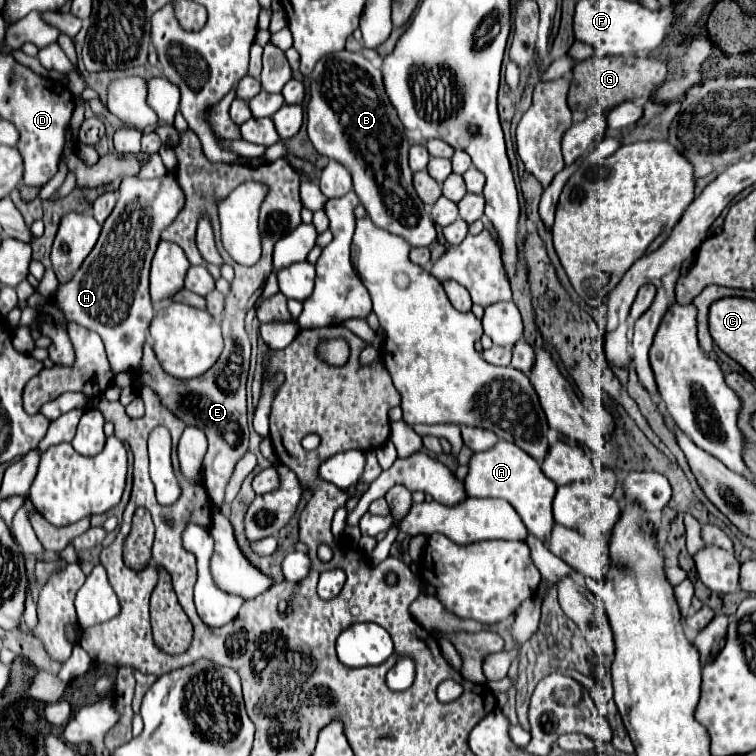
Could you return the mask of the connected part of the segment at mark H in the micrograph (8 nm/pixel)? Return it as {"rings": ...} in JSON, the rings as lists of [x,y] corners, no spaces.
{"rings":[[[174,173],[151,181],[141,181],[137,177],[123,179],[117,205],[103,223],[97,245],[75,271],[73,279],[61,283],[55,299],[51,299],[65,315],[65,321],[87,327],[103,339],[113,373],[129,371],[141,361],[147,327],[155,313],[149,297],[149,265],[161,229],[177,217],[181,205],[183,193]]]}

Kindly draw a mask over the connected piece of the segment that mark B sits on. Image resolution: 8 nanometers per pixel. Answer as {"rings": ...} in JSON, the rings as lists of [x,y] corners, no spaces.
{"rings":[[[337,51],[317,61],[313,73],[309,75],[307,135],[321,155],[339,161],[349,169],[353,177],[353,189],[375,225],[403,237],[411,247],[429,247],[435,241],[435,225],[413,189],[413,171],[407,165],[409,141],[405,137],[405,129],[397,117],[397,111],[393,109],[393,105],[389,105],[389,99],[385,97],[381,71],[373,67],[361,53]]]}

